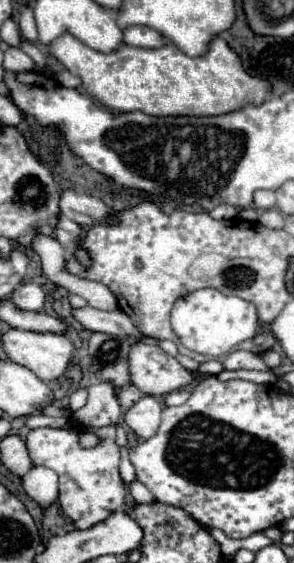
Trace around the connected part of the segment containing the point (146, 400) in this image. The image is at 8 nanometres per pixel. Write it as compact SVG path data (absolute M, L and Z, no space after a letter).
M143 396L137 404L133 404L127 410L127 424L139 438L147 440L157 432L161 424L161 412L163 412L163 406L157 398Z

